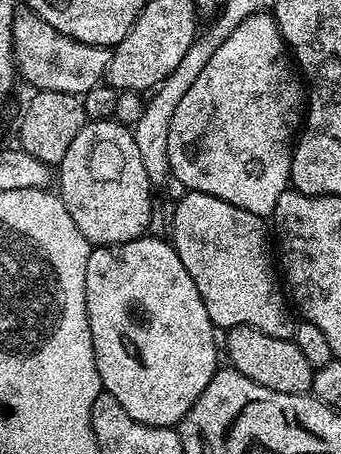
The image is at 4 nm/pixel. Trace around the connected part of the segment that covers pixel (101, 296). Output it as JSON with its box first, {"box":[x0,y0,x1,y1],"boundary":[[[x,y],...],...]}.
{"box":[84,234,220,428],"boundary":[[[145,234],[123,244],[95,247],[88,258],[88,274],[84,274],[84,294],[96,370],[104,391],[112,394],[136,422],[161,428],[178,425],[218,371],[220,344],[214,341],[216,329],[204,310],[204,298],[196,290],[192,274],[184,270],[173,243]]]}

